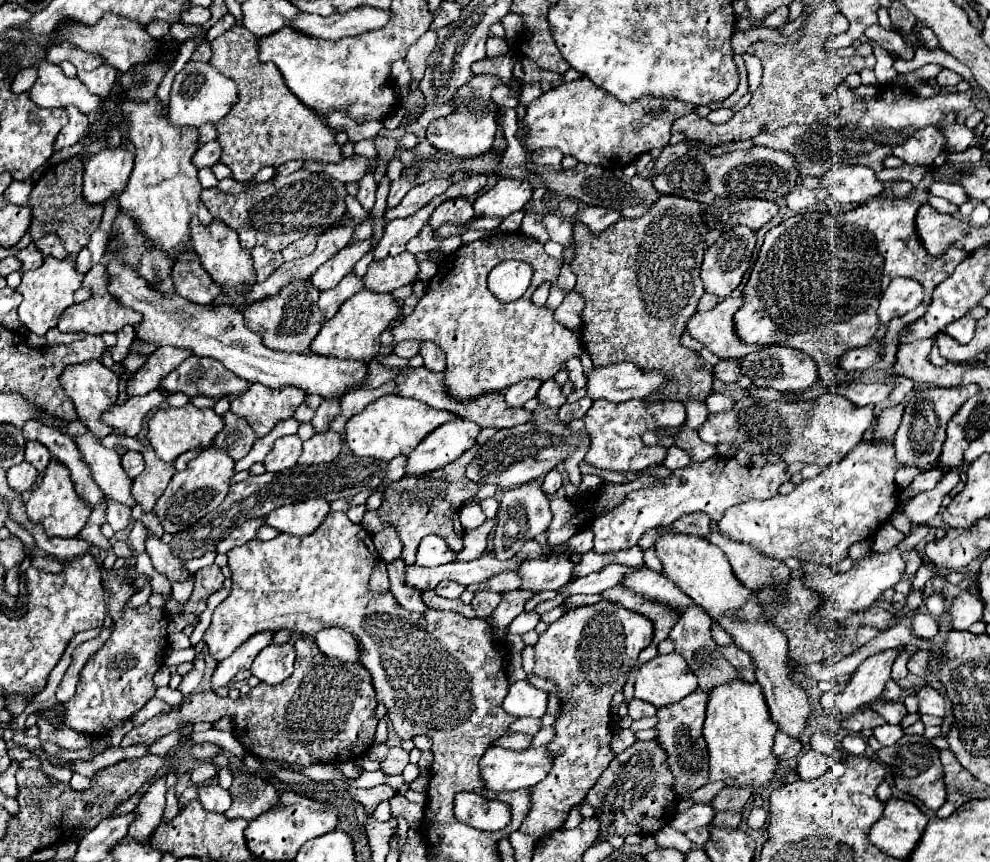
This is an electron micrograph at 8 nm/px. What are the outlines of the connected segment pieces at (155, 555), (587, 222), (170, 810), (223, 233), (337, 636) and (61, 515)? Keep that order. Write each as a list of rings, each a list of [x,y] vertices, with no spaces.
[[[152,534],[146,540],[146,552],[152,558],[154,570],[160,572],[160,574],[164,574],[172,584],[174,582],[184,582],[184,580],[188,580],[192,576],[184,568],[184,562],[172,554],[172,550],[168,548],[168,544],[164,544],[160,538],[156,538]]]
[[[582,208],[574,218],[572,224],[584,224],[592,234],[604,232],[610,224],[618,222],[622,216],[616,210],[600,210],[596,208]]]
[[[174,788],[168,790],[166,800],[168,800],[168,804],[166,804],[166,810],[164,810],[164,816],[162,816],[164,822],[174,820],[174,818],[176,818],[176,812],[178,812],[178,798],[176,798],[176,790],[174,790]]]
[[[190,220],[190,238],[192,238],[192,246],[198,252],[204,270],[214,278],[214,282],[218,282],[222,286],[222,292],[226,292],[230,286],[242,284],[242,282],[256,282],[256,272],[252,266],[252,256],[250,250],[244,250],[240,246],[240,238],[238,232],[228,228],[222,220],[212,220],[212,224],[202,226],[200,220]]]
[[[324,628],[314,636],[318,648],[332,658],[344,662],[356,662],[358,656],[358,642],[342,628]]]
[[[52,460],[48,464],[42,482],[32,490],[26,508],[28,508],[28,518],[32,522],[42,524],[48,536],[58,536],[58,538],[74,538],[82,530],[92,512],[92,508],[88,508],[88,504],[84,504],[84,500],[80,500],[80,496],[76,494],[68,468],[64,468],[64,464],[60,464],[58,460]]]

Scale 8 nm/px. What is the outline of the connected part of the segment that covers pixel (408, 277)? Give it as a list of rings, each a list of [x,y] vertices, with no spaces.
[[[402,252],[395,257],[373,261],[364,276],[364,288],[370,292],[392,292],[406,286],[418,274],[418,262],[414,254]]]

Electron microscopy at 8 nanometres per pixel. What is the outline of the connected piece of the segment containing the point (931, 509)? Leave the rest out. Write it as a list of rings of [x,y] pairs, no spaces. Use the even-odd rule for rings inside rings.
[[[964,461],[961,469],[946,474],[946,476],[936,484],[936,488],[932,488],[932,490],[928,490],[928,492],[920,492],[918,496],[912,498],[912,502],[910,502],[906,508],[900,506],[896,512],[904,512],[904,514],[908,516],[908,520],[912,522],[912,526],[926,524],[930,518],[934,518],[934,516],[940,512],[942,498],[960,482],[960,474],[966,472],[969,465],[970,463]]]

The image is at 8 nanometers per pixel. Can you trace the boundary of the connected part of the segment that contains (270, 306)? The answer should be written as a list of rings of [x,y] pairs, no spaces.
[[[294,280],[278,296],[244,308],[246,324],[264,338],[264,344],[268,348],[290,354],[306,354],[326,320],[318,308],[318,296],[320,292],[308,280]]]

